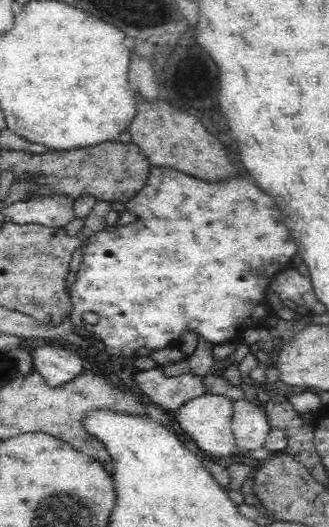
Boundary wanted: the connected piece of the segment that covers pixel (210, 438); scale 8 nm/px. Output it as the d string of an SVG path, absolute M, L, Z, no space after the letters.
M204 392L198 398L186 400L180 408L177 408L175 420L184 429L192 440L198 445L202 453L205 453L210 458L217 458L221 461L222 458L232 458L237 449L236 441L231 429L232 414L234 412L234 400L224 394L214 394Z

